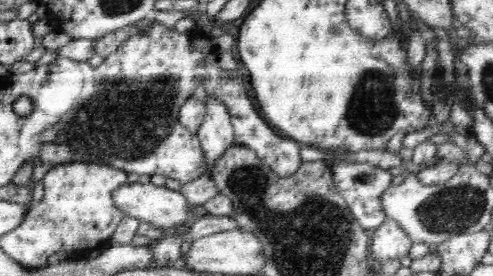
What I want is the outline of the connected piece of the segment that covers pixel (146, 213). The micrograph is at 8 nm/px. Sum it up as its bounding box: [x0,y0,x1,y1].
[113,182,196,233]

